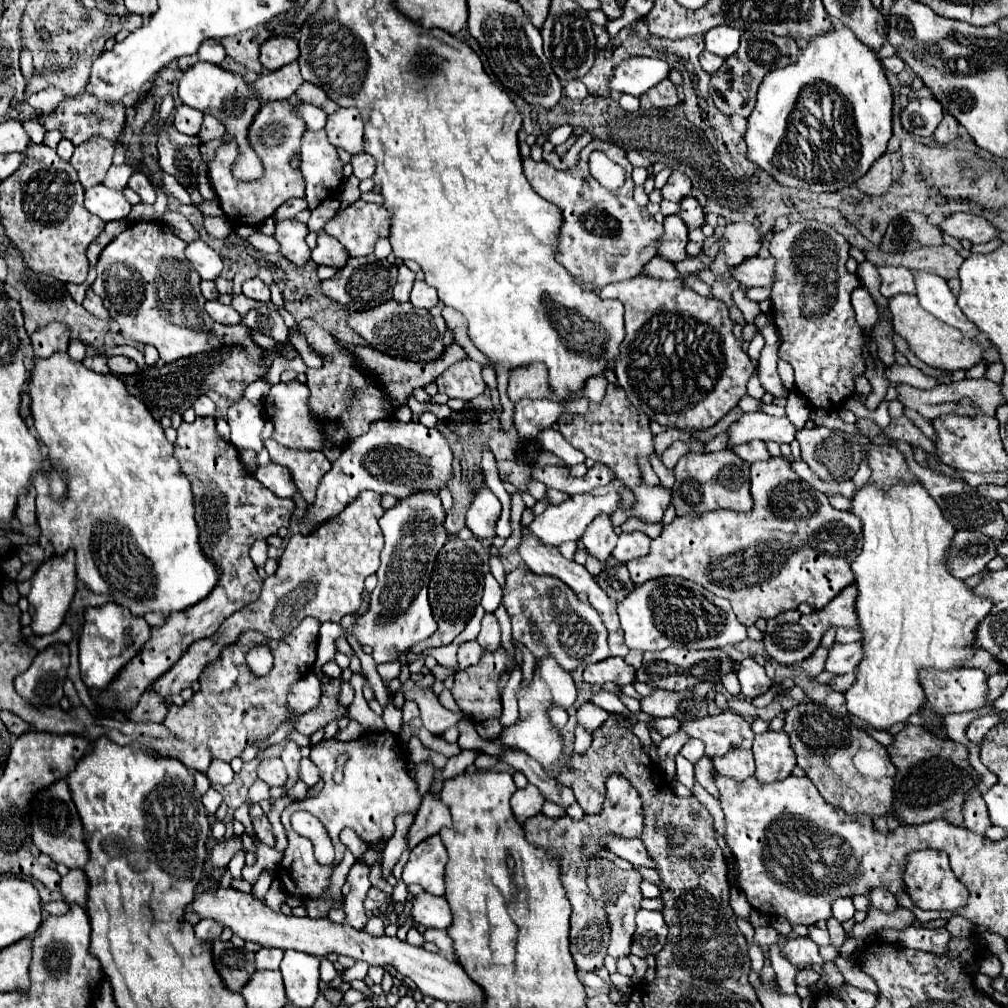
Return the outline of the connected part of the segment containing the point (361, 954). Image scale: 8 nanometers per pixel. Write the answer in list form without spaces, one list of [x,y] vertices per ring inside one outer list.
[[[218,887],[210,893],[196,895],[194,903],[190,905],[202,919],[210,917],[220,921],[222,925],[230,927],[238,937],[244,941],[260,943],[262,947],[280,947],[280,949],[294,949],[318,957],[326,957],[330,953],[352,957],[354,961],[366,961],[368,965],[380,965],[380,967],[394,967],[402,977],[408,977],[414,981],[414,985],[424,993],[432,995],[440,1001],[456,1001],[460,1007],[462,1003],[478,1003],[484,999],[482,991],[470,981],[470,977],[464,973],[464,969],[456,961],[448,961],[438,953],[430,953],[422,947],[408,945],[406,941],[400,941],[398,937],[374,937],[366,933],[364,929],[356,931],[354,927],[346,923],[334,923],[326,917],[310,919],[310,917],[296,917],[296,915],[284,915],[272,911],[268,905],[252,897],[250,893],[236,891],[232,887],[224,889]]]

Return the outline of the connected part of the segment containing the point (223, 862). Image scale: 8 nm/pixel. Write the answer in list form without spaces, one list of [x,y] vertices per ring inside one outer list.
[[[232,835],[230,839],[222,839],[214,845],[214,849],[210,851],[210,865],[218,865],[218,867],[226,867],[230,863],[230,859],[236,855],[236,853],[246,853],[248,849],[244,847],[242,843],[242,837],[240,835]]]

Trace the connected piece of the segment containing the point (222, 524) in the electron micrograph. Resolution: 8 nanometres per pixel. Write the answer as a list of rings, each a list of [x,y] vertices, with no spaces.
[[[196,417],[194,423],[182,421],[178,439],[174,443],[174,457],[180,463],[180,471],[192,483],[196,523],[200,527],[200,547],[204,555],[218,565],[218,587],[214,587],[214,591],[202,599],[202,603],[168,615],[162,627],[152,627],[146,647],[142,647],[142,651],[130,659],[126,667],[122,667],[122,671],[118,671],[114,683],[110,683],[110,687],[104,689],[102,697],[96,701],[100,707],[100,717],[134,707],[140,695],[160,675],[164,675],[194,641],[214,635],[228,615],[258,599],[262,591],[262,579],[248,551],[254,541],[268,539],[270,535],[276,535],[280,527],[288,527],[294,513],[292,499],[276,497],[250,471],[246,471],[238,449],[218,435],[214,417]]]

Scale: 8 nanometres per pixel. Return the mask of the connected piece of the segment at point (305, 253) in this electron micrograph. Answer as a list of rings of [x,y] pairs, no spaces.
[[[298,219],[276,221],[274,239],[280,243],[280,255],[296,267],[302,267],[310,261],[310,247],[306,245],[306,235],[306,223],[300,223]]]

